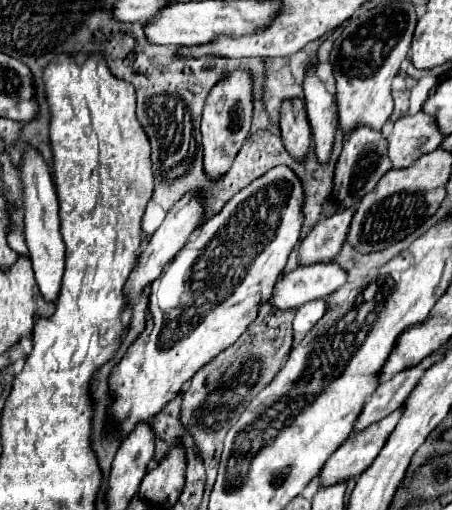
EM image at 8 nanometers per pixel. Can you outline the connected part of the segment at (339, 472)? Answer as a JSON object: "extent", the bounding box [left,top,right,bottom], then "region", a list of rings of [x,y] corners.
{"extent":[318,404,406,486],"region":[[[402,404],[390,416],[378,420],[378,424],[370,424],[370,428],[364,428],[362,432],[352,432],[352,436],[328,458],[318,476],[320,484],[328,486],[334,482],[350,480],[352,476],[358,478],[384,448],[390,432],[394,430],[394,424],[398,424],[402,418],[402,408],[406,406]]]}

